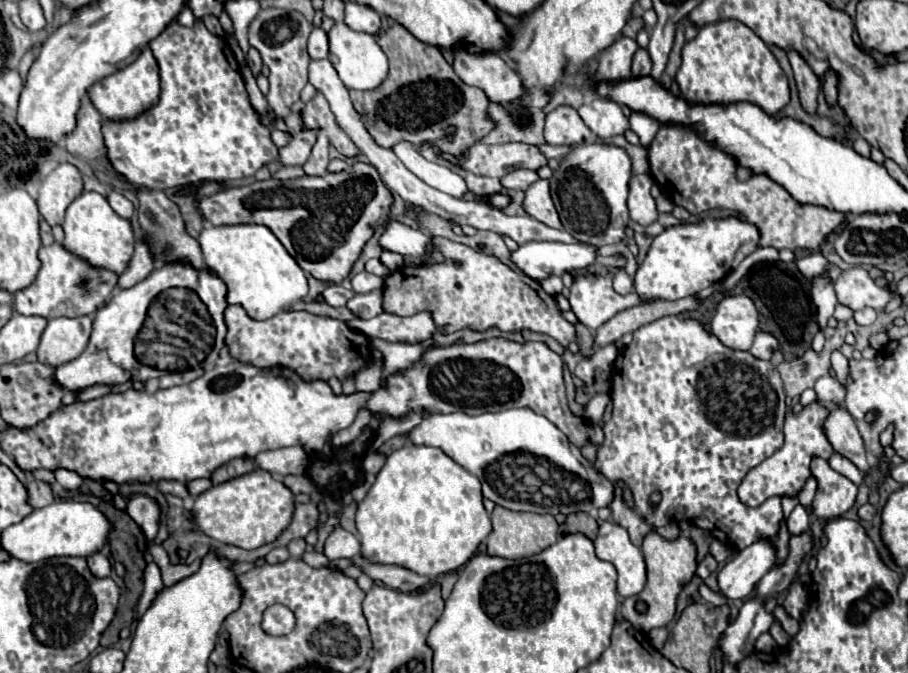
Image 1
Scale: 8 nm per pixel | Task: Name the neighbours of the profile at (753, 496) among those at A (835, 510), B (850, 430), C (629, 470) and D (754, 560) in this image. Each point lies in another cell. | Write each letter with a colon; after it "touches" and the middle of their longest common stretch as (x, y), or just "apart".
A: touches (810, 462)
B: touches (824, 432)
C: touches (747, 473)
D: apart

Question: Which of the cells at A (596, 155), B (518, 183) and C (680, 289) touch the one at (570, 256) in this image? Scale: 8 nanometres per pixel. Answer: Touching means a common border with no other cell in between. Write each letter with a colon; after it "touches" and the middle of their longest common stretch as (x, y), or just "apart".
A: touches (588, 243)
B: apart
C: apart

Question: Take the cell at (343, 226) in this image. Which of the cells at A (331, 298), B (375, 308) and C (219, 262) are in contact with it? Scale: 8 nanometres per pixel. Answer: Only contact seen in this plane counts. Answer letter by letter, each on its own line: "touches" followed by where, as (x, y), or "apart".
A: touches (332, 283)
B: apart
C: touches (272, 233)

